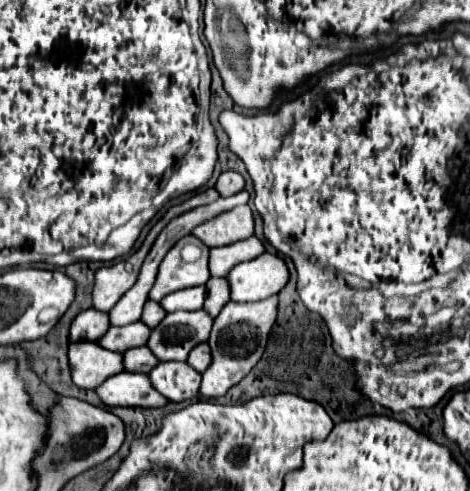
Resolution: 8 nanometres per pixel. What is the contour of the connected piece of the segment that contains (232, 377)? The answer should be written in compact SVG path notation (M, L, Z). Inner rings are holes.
M277 296L257 300L257 302L243 302L243 304L227 302L223 306L219 316L213 320L211 336L207 340L213 358L209 368L201 374L203 380L199 392L205 398L223 396L231 386L235 386L243 376L249 374L249 370L257 364L257 360L265 350L269 328L273 326L275 316L277 316Z

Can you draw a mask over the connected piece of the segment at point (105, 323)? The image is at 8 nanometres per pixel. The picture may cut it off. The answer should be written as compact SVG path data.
M85 310L79 312L69 328L69 342L81 342L81 340L99 340L99 336L105 334L105 328L109 328L109 320L105 320L105 312L97 310Z

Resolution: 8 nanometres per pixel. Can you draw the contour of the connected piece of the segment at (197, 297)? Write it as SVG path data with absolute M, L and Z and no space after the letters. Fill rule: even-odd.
M195 286L195 288L185 288L181 292L171 292L159 304L161 308L165 308L165 312L199 310L203 300L205 300L205 286Z

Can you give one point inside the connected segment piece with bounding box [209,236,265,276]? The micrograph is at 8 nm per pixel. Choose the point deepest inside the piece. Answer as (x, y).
(221, 260)

